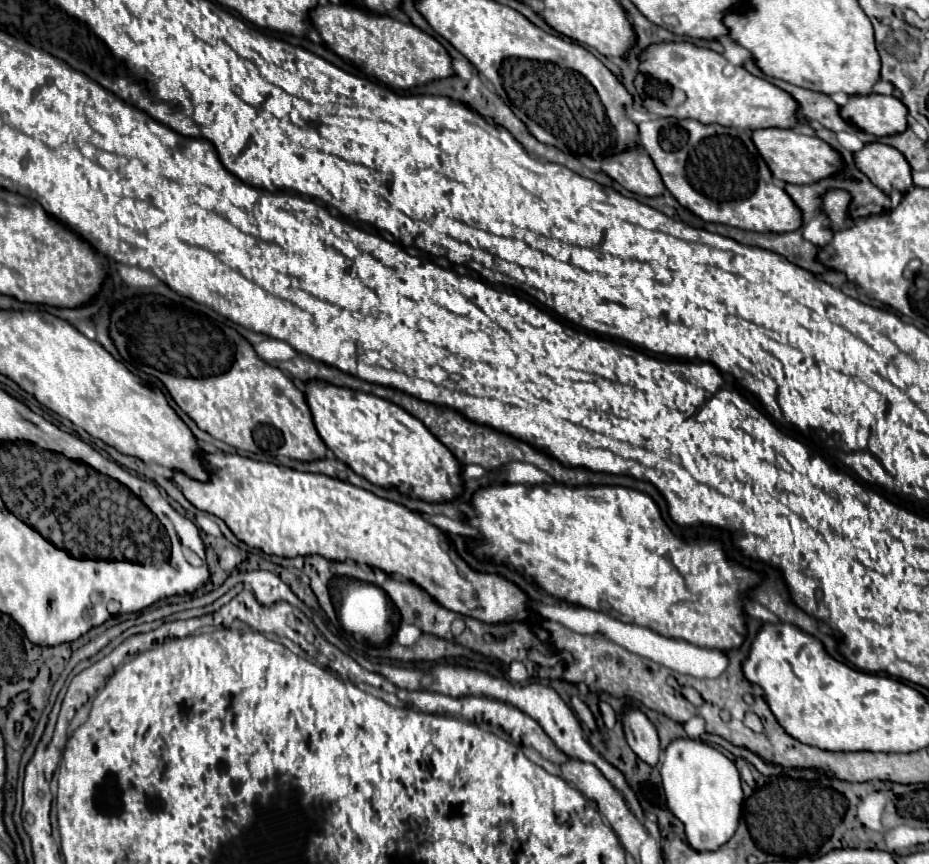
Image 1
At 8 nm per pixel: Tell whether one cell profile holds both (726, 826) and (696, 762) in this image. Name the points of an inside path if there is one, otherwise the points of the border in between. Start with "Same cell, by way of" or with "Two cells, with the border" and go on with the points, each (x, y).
Same cell, by way of (720, 791)

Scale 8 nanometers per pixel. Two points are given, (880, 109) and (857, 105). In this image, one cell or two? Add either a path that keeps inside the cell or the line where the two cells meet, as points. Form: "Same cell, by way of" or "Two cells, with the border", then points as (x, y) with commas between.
Same cell, by way of (867, 110)

